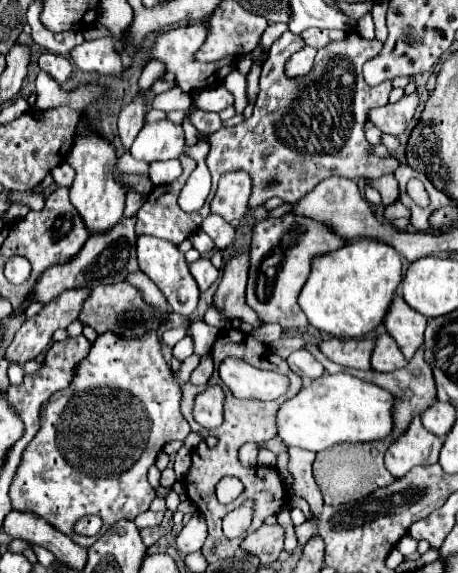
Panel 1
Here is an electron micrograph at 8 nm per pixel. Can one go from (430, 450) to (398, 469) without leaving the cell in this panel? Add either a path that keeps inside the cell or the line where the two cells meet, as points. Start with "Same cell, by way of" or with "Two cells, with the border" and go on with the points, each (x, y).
Same cell, by way of (423, 447)

